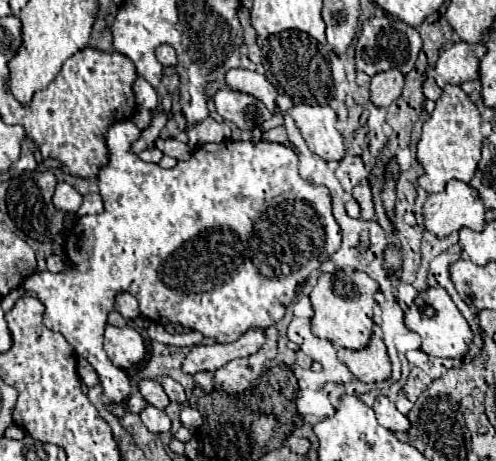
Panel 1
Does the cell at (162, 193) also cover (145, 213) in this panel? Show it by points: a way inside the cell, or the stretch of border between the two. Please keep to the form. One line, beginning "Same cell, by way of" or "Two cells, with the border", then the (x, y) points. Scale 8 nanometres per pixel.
Same cell, by way of (155, 203)

